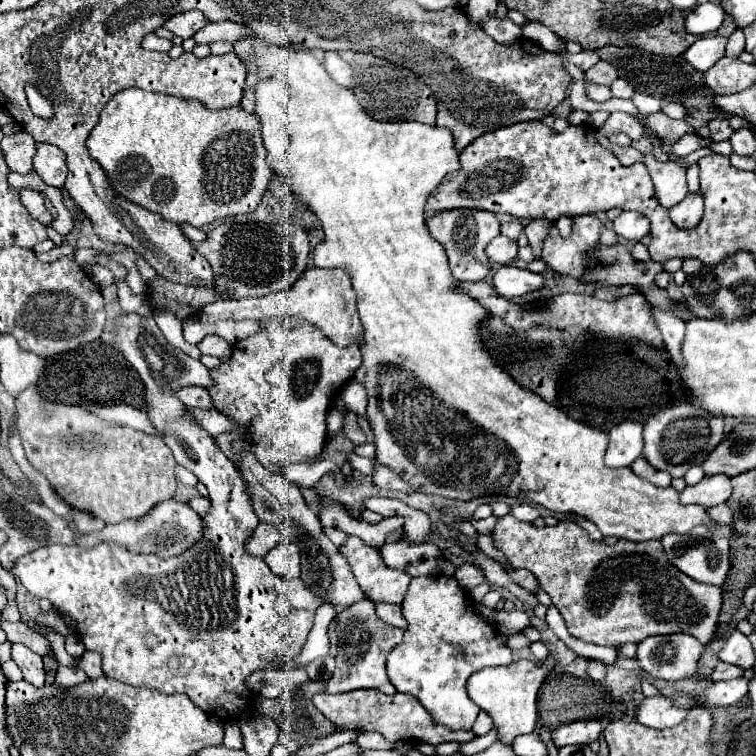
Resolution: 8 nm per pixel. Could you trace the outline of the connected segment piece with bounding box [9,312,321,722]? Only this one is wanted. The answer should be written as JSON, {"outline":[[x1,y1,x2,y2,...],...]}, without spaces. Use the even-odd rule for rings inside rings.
{"outline":[[123,312,113,318,111,326,115,348,145,382,147,416,151,424,157,428,177,464,191,470,209,490,211,510,203,518,205,538,195,544,195,548,169,560,151,554,131,554,121,546,111,544,99,544,91,550,77,546,43,546,19,558,9,572,27,588,29,594,47,598,55,610,61,610,71,618,85,648,101,654,103,672,107,676,129,686,153,688,163,694,183,692,207,714,225,722,235,722,245,718,243,714,251,710,251,700,247,698,251,698,253,692,245,682,247,676,257,670,281,668,283,662,293,662,305,644,307,632,311,630,311,618,321,602,303,586,299,578,285,580,275,576,261,558,249,556,243,548,245,540,259,524,251,508,247,486,239,478,233,462,229,462,229,458,215,446,209,432,195,422,187,406,175,396,185,386,211,388,215,380,209,370,199,360,193,360,179,348,173,348,165,340,153,316]]}

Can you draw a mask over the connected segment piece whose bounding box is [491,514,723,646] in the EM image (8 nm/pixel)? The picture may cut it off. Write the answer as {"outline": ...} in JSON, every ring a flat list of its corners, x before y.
{"outline":[[511,514,497,520,491,538,513,568,527,568,535,574,541,590,551,596,561,612,569,634,583,642,617,646,675,632,691,634,703,644,715,638,723,590,703,586,671,566,661,542,619,540,615,546,607,546,591,540,571,520,535,528]]}

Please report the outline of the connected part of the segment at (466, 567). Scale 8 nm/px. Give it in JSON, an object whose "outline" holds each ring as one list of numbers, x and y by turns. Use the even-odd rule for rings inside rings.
{"outline":[[465,562,463,566,457,568,455,578,457,578,459,586,461,586,463,590,467,590,467,592,469,592,471,588,475,588,475,586,479,586,479,584,485,582,485,574,483,574,483,570,477,568,475,564,469,564,469,562]]}

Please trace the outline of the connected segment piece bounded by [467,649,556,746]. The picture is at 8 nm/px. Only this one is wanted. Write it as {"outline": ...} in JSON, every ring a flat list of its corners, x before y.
{"outline":[[552,649,543,666,535,666,529,660,515,660,507,666,487,666,487,668,481,668,479,672,471,674,471,678,467,680,467,692,469,692,471,700,481,710,491,714,495,726,501,732,501,742,511,746,515,736,529,734,535,730,535,724,537,724,537,708,535,708,537,692,539,692,547,672,554,667,555,662,555,651]]}

